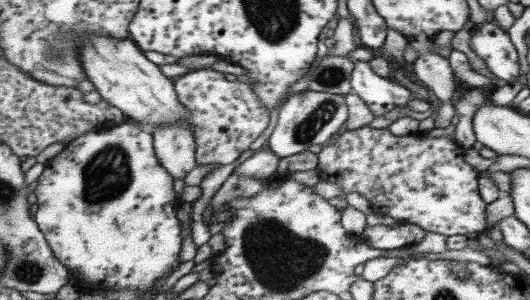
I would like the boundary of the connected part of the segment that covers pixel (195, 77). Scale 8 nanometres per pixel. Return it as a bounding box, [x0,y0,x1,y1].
[175,68,270,164]

